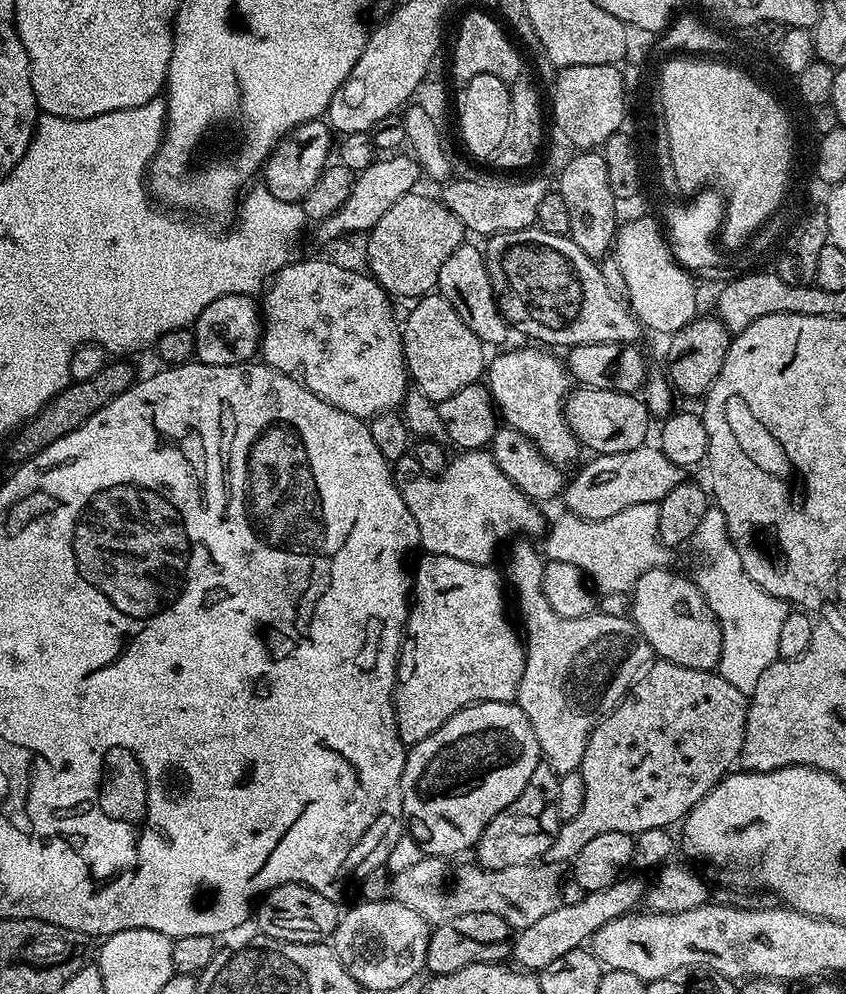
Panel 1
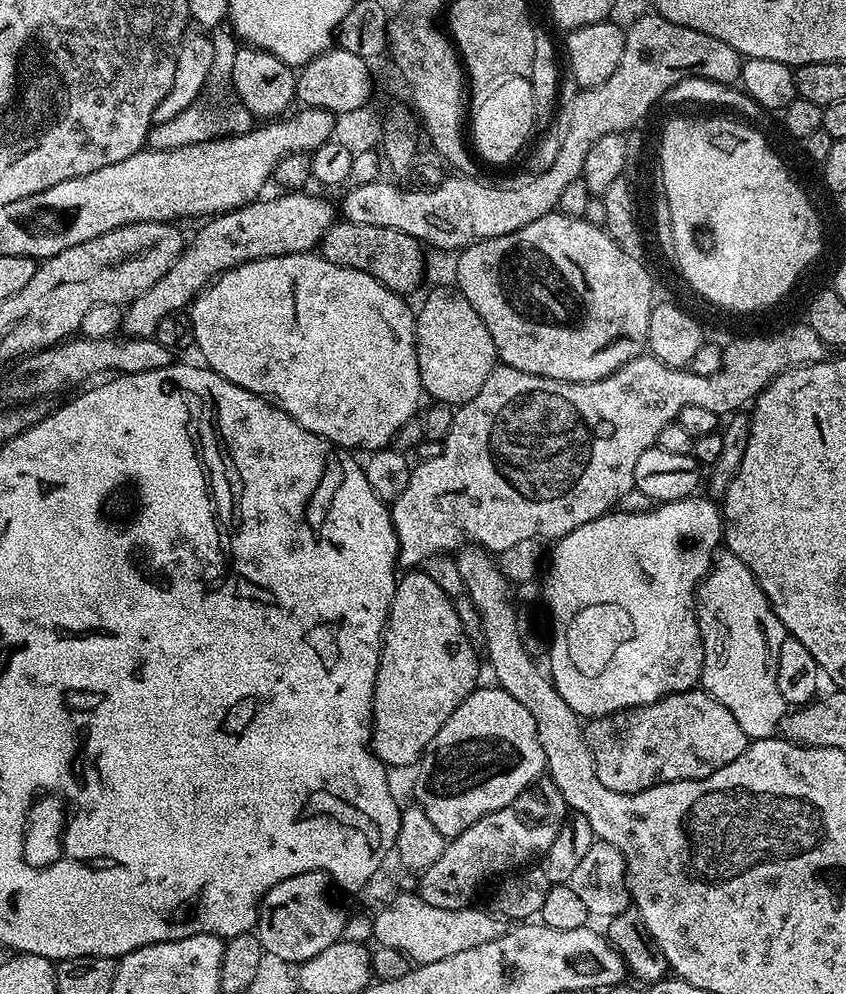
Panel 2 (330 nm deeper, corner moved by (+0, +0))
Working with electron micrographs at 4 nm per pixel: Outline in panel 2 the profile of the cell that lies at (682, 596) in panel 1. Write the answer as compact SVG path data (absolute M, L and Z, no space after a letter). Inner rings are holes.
M693 494L684 500L660 502L647 510L613 510L578 526L570 534L555 541L552 565L548 568L548 577L543 577L542 580L542 600L543 603L548 603L548 612L552 615L546 672L552 677L552 685L556 687L558 694L562 694L562 702L566 702L566 706L570 706L570 710L574 710L576 716L609 716L627 708L653 704L675 692L691 692L700 684L700 675L704 669L704 643L700 637L700 623L696 617L698 585L708 575L708 569L712 567L712 561L721 547L724 535L724 518L717 501L707 495L700 495Z

